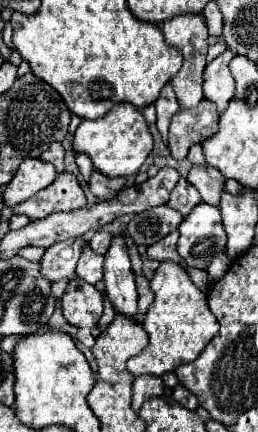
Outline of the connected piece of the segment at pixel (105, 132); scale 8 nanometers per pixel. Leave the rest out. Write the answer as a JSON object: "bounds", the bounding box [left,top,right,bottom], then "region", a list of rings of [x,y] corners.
{"bounds":[74,105,152,177],"region":[[[116,105],[106,117],[94,121],[82,119],[74,133],[74,153],[86,153],[92,159],[96,171],[104,173],[106,177],[136,175],[150,151],[152,135],[142,113],[132,105]]]}

